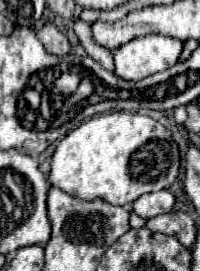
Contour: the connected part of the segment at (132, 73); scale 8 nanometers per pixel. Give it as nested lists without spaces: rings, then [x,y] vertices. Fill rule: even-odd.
[[[163,35],[139,37],[121,45],[115,55],[115,75],[125,81],[139,81],[177,63],[183,49],[181,41]]]

